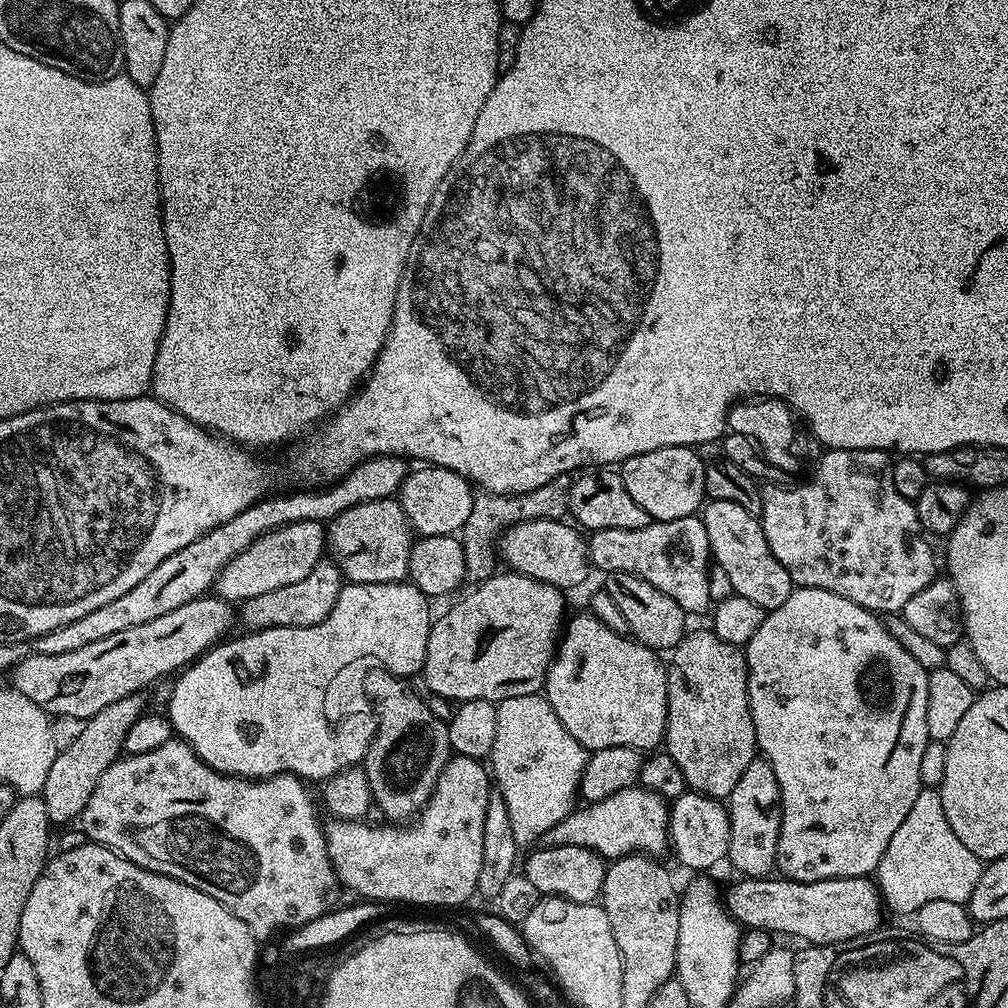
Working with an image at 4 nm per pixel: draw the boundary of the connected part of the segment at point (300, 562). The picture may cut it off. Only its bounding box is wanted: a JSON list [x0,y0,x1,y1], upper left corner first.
[215,521,326,602]

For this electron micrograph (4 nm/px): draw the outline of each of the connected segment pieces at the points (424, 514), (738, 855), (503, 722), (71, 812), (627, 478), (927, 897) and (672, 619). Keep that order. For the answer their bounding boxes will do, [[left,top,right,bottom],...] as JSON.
[[398,466,474,537],[726,758,782,878],[490,695,590,845],[42,694,145,825],[618,447,706,521],[874,787,982,917],[602,572,686,654]]

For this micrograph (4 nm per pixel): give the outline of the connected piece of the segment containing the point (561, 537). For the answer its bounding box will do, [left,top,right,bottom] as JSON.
[498,520,590,590]

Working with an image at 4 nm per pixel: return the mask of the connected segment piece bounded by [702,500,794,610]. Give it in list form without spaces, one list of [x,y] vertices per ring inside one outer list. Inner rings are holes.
[[[708,500],[702,508],[702,519],[711,559],[726,570],[735,595],[750,598],[754,606],[765,610],[782,606],[782,602],[790,598],[794,587],[792,579],[786,574],[786,566],[774,558],[774,550],[770,550],[770,542],[766,542],[759,516],[750,514],[750,510],[735,502]]]

